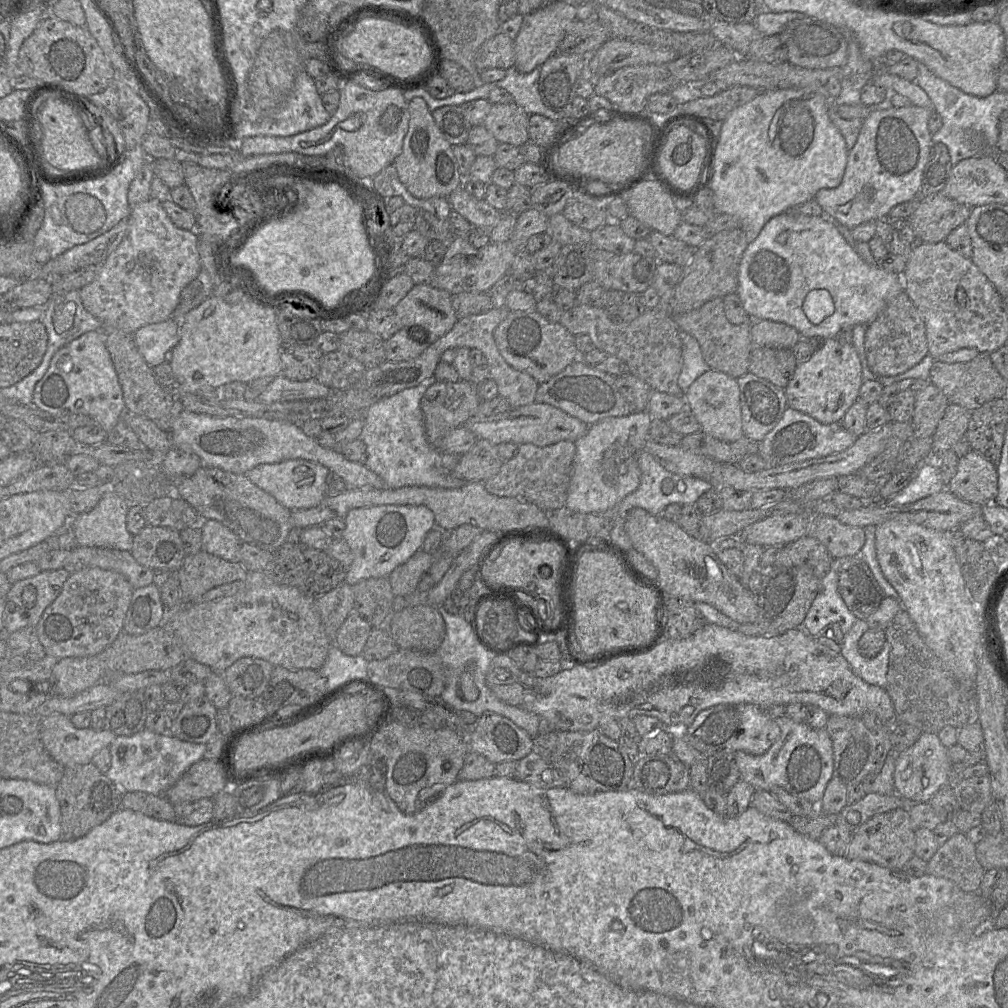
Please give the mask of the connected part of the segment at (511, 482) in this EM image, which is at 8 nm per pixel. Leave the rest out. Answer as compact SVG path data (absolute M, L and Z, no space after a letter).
M568 440L544 447L522 444L516 456L504 462L499 472L486 480L484 486L494 495L525 500L544 511L559 509L566 503L575 454L575 443Z

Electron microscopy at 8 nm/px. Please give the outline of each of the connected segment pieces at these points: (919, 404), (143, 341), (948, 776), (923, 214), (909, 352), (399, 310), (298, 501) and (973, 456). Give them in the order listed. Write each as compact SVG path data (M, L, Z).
M933 384L916 392L911 420L914 431L913 438L932 437L949 404L944 393Z
M171 317L169 320L163 322L143 326L136 330L132 336L138 351L146 363L153 368L168 359L170 352L179 342L180 323L177 319Z
M922 733L908 749L896 753L894 789L909 804L929 803L943 786L952 780L952 768L946 748L934 733Z
M937 193L922 199L908 221L918 244L944 242L954 229L966 223L971 210L943 193Z
M905 291L890 301L867 326L864 348L869 369L883 377L902 374L929 354L924 320Z
M430 283L415 284L393 311L401 327L407 328L409 338L413 341L423 341L428 336L429 345L448 333L459 319L452 305L452 294Z
M291 459L275 464L261 464L245 475L256 486L273 496L289 511L307 509L318 505L325 497L325 478L329 468L304 459Z
M970 450L959 459L956 474L947 489L970 504L992 504L998 493L996 466L981 453Z

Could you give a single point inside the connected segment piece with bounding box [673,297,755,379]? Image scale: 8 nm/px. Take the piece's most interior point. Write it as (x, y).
(726, 347)

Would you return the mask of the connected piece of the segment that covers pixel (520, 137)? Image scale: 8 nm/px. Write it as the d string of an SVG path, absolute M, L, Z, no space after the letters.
M514 101L492 104L482 125L499 143L522 146L529 141L529 114Z

